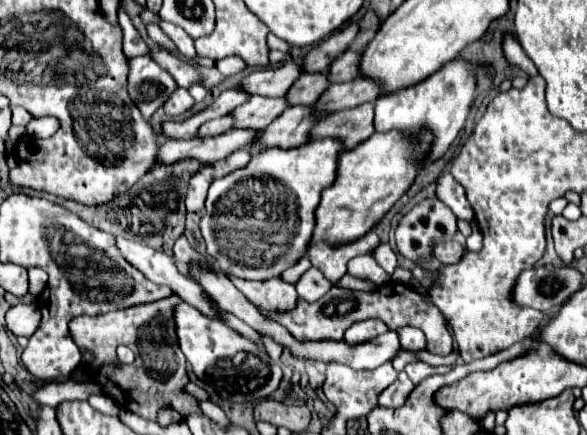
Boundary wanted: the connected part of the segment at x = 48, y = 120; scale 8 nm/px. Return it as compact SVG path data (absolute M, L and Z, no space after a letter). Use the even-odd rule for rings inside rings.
M42 117L42 119L32 119L26 127L28 135L30 137L36 137L36 139L48 139L52 137L56 131L58 131L58 119L54 117Z

